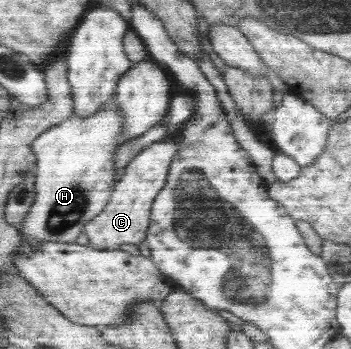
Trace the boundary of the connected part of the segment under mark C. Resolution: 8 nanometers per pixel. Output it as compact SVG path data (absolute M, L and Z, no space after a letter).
M171 137L153 143L129 161L117 178L110 203L98 216L86 223L85 235L89 237L91 247L98 250L117 250L122 243L142 243L150 224L153 200L166 184L170 165L176 154L177 137Z

